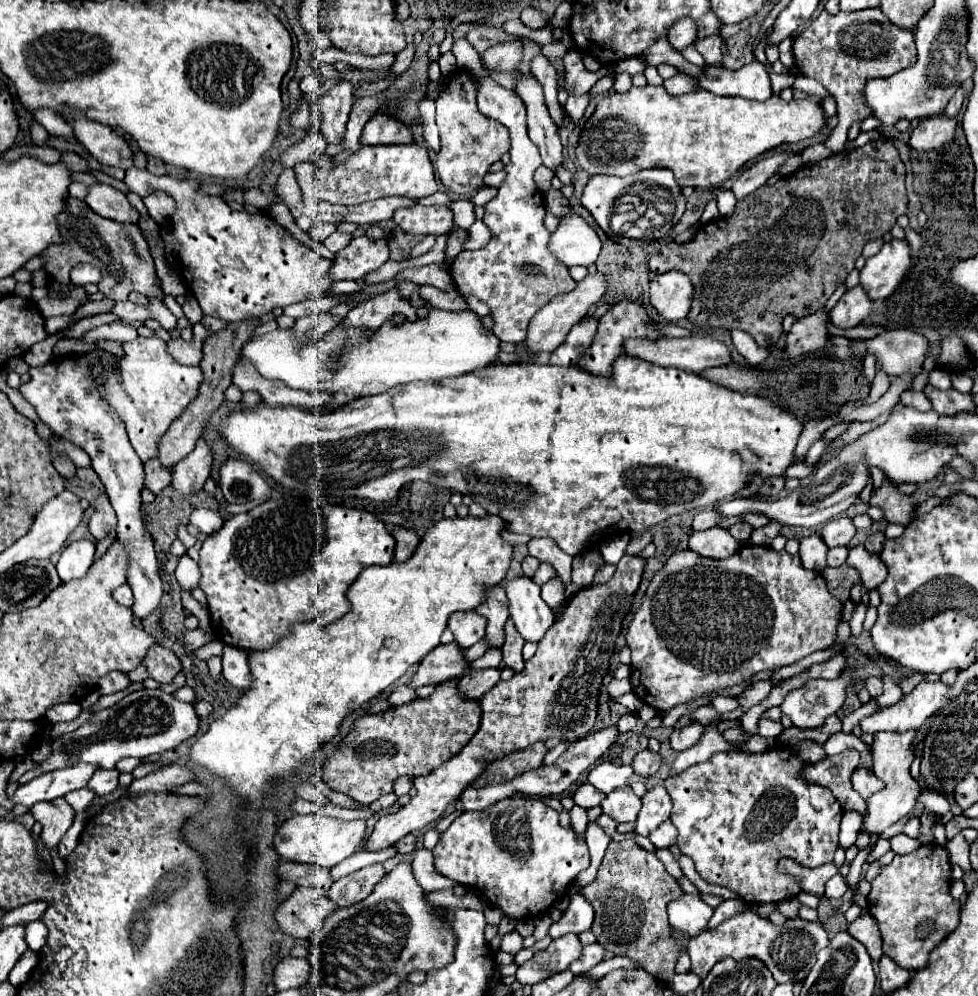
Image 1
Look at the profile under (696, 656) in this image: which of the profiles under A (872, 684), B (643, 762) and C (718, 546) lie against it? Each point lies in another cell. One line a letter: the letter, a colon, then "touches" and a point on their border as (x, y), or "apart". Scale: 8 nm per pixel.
A: apart
B: apart
C: touches (709, 557)

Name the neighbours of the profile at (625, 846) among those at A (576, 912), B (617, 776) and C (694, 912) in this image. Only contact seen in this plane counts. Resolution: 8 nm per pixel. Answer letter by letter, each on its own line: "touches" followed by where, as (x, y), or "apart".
A: touches (591, 906)
B: apart
C: touches (666, 909)

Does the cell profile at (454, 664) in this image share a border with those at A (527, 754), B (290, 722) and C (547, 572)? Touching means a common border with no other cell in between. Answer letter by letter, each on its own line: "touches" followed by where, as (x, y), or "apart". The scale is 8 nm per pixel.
A: apart
B: touches (428, 654)
C: apart

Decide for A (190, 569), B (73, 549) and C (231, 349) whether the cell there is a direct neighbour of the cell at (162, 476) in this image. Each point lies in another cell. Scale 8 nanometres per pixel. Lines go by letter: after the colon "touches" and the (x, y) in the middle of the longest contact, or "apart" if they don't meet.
A: apart
B: apart
C: touches (162, 464)

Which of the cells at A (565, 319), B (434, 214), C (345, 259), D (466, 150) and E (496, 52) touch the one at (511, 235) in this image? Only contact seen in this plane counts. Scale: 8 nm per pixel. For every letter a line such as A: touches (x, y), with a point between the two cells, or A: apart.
A: touches (544, 306)
B: apart
C: apart
D: touches (481, 112)
E: touches (482, 64)

